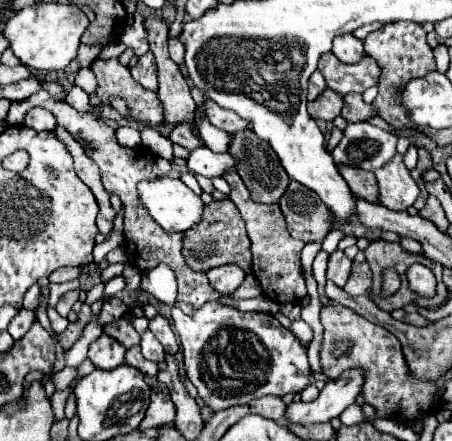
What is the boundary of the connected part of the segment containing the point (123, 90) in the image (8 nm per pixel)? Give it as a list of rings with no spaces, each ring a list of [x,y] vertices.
[[[96,59],[92,71],[98,79],[98,91],[90,97],[92,107],[110,105],[110,95],[116,95],[126,101],[130,107],[130,119],[136,123],[158,125],[164,119],[164,107],[156,91],[140,87],[130,75],[130,69],[118,59]]]

